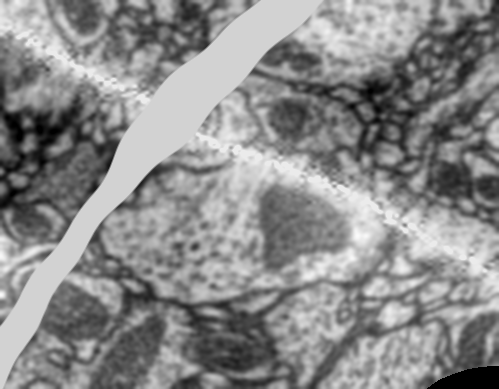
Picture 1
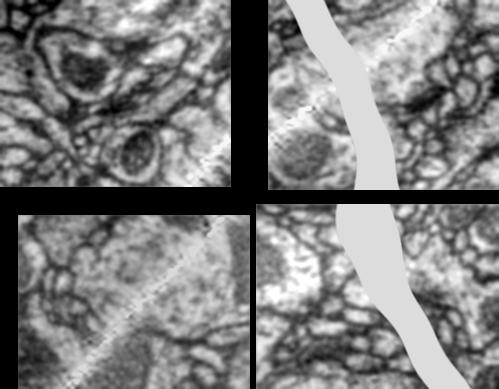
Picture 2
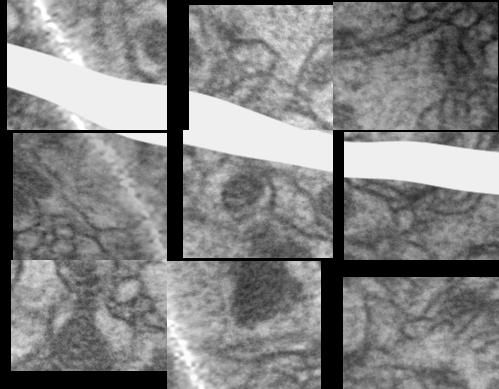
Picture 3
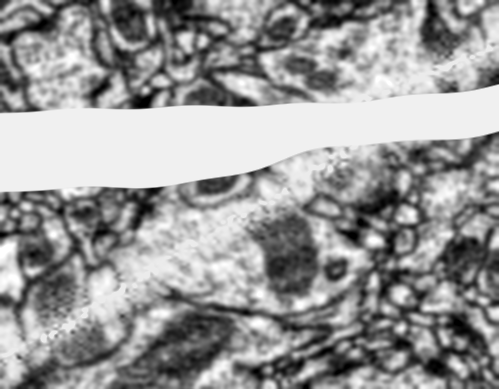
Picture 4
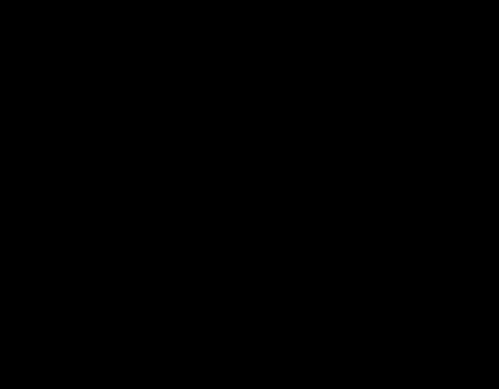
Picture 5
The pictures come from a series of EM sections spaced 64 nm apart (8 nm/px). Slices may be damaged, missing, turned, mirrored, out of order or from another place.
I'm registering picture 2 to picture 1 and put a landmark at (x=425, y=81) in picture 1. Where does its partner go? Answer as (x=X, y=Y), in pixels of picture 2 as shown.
(x=470, y=92)

